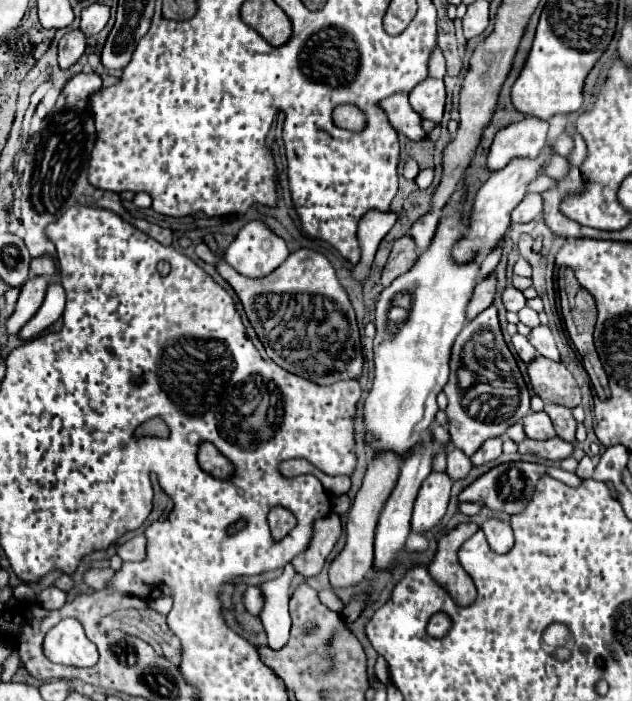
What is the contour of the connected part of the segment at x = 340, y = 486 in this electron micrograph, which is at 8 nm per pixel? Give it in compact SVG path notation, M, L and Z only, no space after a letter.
M317 470L315 476L321 480L323 488L325 488L329 494L333 494L333 496L347 494L349 488L351 488L351 478L349 478L349 476L329 476L329 474L323 474L321 470Z

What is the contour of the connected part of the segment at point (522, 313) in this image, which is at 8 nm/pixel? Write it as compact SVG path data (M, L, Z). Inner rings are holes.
M523 308L523 310L519 310L519 320L523 322L523 324L527 324L527 326L531 326L531 328L535 328L535 326L539 326L539 314L535 312L535 310L531 310L531 308Z

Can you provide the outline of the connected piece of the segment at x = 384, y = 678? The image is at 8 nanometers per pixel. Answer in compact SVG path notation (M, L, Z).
M378 656L374 666L375 676L383 683L390 683L390 674L388 669L387 661L382 657Z

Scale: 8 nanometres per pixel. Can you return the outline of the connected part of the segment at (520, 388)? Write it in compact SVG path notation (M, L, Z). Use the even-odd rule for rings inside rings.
M495 304L469 320L459 332L451 352L451 374L443 392L449 398L445 412L449 416L451 442L465 456L473 456L489 438L505 438L507 428L531 412L529 388L503 338Z

